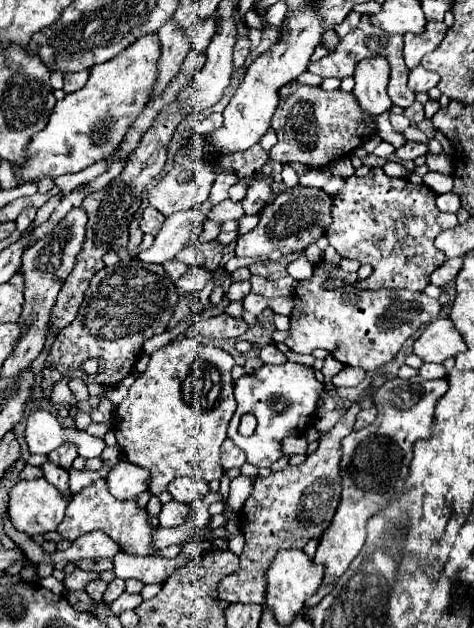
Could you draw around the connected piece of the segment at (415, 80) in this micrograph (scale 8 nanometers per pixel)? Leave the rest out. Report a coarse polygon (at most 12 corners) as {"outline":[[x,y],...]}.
{"outline":[[425,67],[409,71],[413,91],[429,91],[439,83],[439,75]]}

